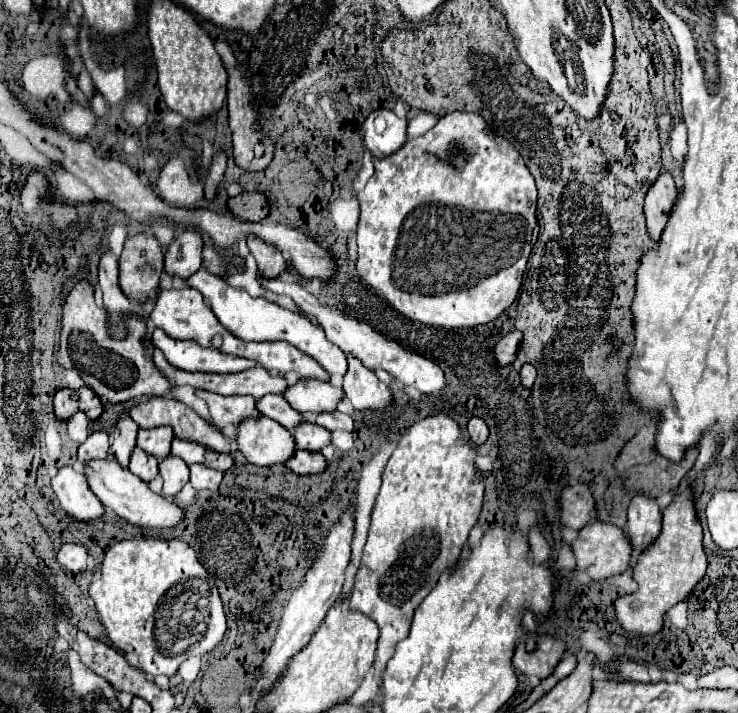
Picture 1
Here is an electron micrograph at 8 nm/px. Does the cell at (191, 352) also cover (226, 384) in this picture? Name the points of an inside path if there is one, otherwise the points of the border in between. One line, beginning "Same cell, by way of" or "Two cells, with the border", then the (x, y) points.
Two cells, with the border (155, 349), (161, 350), (162, 354), (165, 354), (166, 362), (190, 372), (228, 375), (252, 369), (257, 365)

